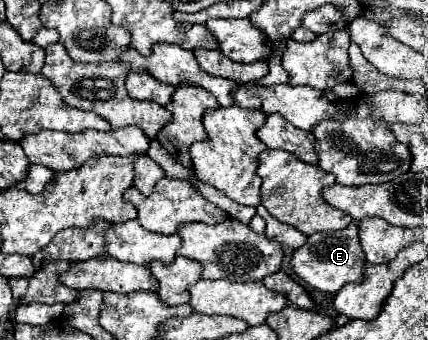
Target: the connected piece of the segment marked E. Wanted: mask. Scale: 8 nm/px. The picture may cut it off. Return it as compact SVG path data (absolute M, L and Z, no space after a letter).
M351 222L343 230L317 232L313 236L309 236L307 242L301 248L297 248L291 256L293 272L305 284L317 288L319 292L327 292L327 294L335 294L337 290L341 290L349 282L361 282L363 262L365 262L365 254L363 254L361 244L359 244L357 222Z

